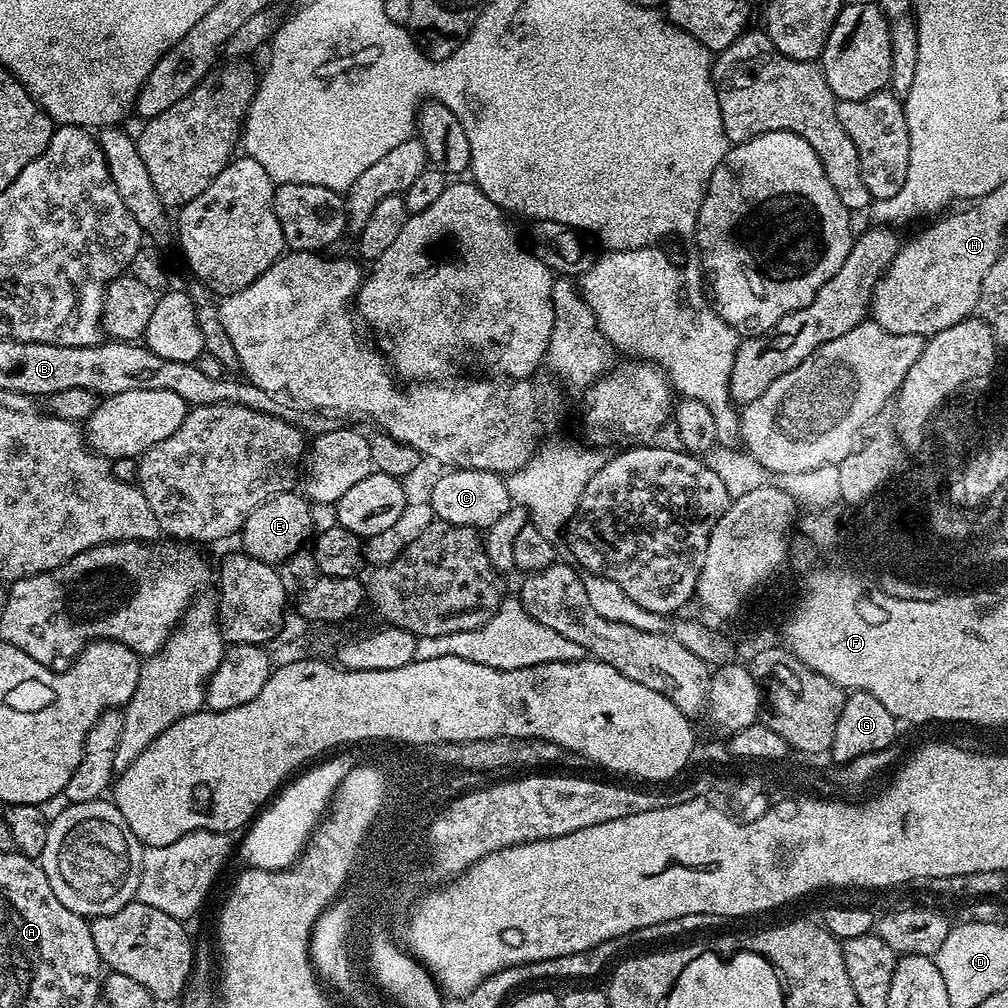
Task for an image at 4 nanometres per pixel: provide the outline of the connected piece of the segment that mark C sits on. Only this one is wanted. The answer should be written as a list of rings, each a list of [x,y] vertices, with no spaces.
[[[453,468],[441,471],[441,476],[432,484],[432,514],[435,519],[445,520],[454,526],[466,526],[486,530],[514,507],[514,493],[509,481],[501,473],[474,470],[473,468]]]

